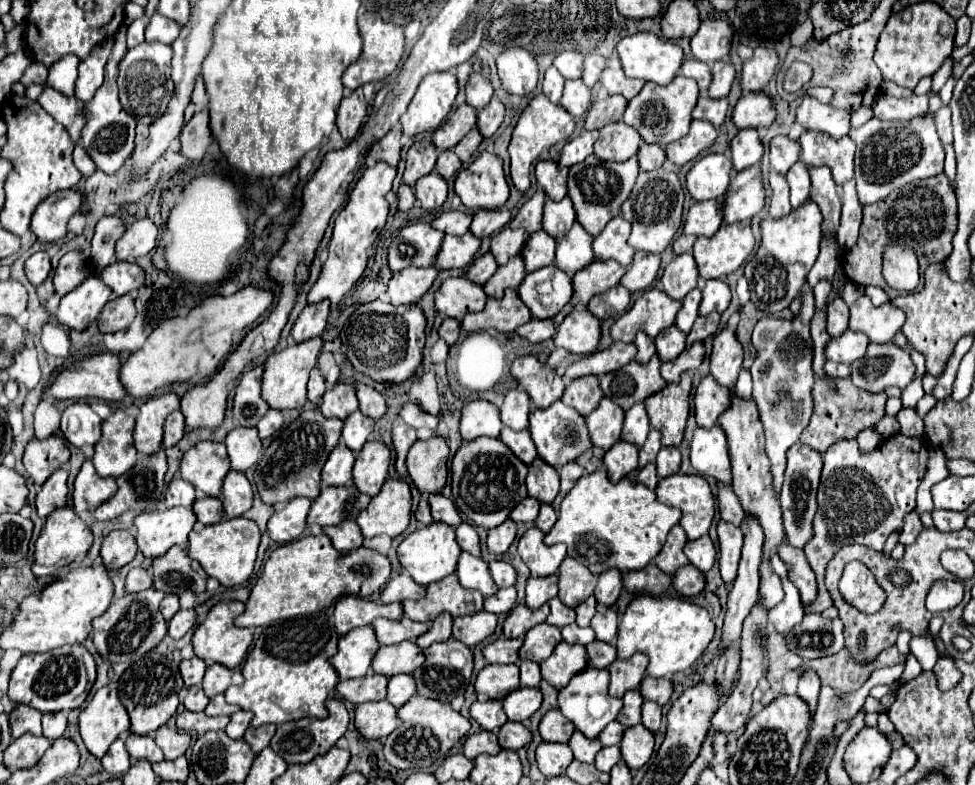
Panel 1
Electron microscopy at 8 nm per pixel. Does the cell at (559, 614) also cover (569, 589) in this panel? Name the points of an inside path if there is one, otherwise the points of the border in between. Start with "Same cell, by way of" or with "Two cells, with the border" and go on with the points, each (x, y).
Two cells, with the border (557, 597), (560, 598), (560, 600), (566, 606), (575, 609)

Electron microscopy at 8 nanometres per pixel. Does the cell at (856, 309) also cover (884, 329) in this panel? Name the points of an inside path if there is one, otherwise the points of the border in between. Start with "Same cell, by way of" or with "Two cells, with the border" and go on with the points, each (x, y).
Same cell, by way of (869, 320)

